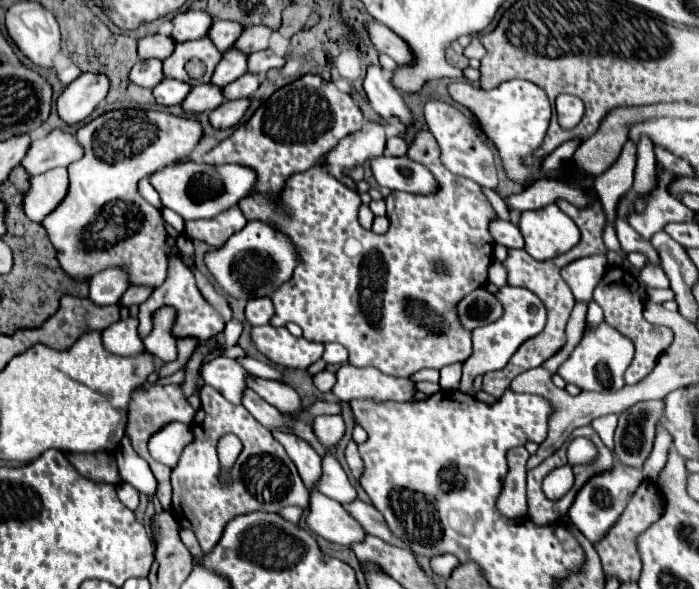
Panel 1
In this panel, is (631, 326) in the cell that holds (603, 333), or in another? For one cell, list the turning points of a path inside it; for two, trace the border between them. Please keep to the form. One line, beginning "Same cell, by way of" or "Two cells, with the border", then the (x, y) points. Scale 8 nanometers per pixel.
Two cells, with the border (604, 321), (616, 328), (624, 336), (630, 338), (634, 343), (635, 354), (632, 363), (624, 374), (625, 385)

